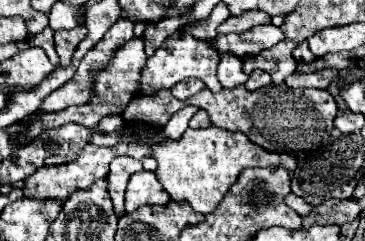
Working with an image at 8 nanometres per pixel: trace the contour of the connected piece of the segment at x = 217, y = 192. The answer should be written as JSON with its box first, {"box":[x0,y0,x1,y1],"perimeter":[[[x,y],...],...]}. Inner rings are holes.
{"box":[124,124,296,214],"perimeter":[[[126,124],[128,130],[124,134],[134,136],[136,140],[145,142],[153,151],[153,157],[158,162],[159,169],[156,175],[164,187],[164,190],[170,194],[172,200],[176,202],[188,202],[196,212],[200,214],[210,214],[216,210],[224,194],[230,190],[230,186],[236,182],[242,170],[246,168],[264,168],[264,166],[282,166],[288,168],[288,172],[296,170],[296,156],[292,154],[278,154],[278,152],[268,152],[248,140],[246,134],[242,132],[228,132],[218,126],[208,126],[204,130],[192,130],[188,128],[180,140],[172,140],[162,144],[152,144],[154,128],[152,126],[136,126],[130,128],[132,124]]]}

